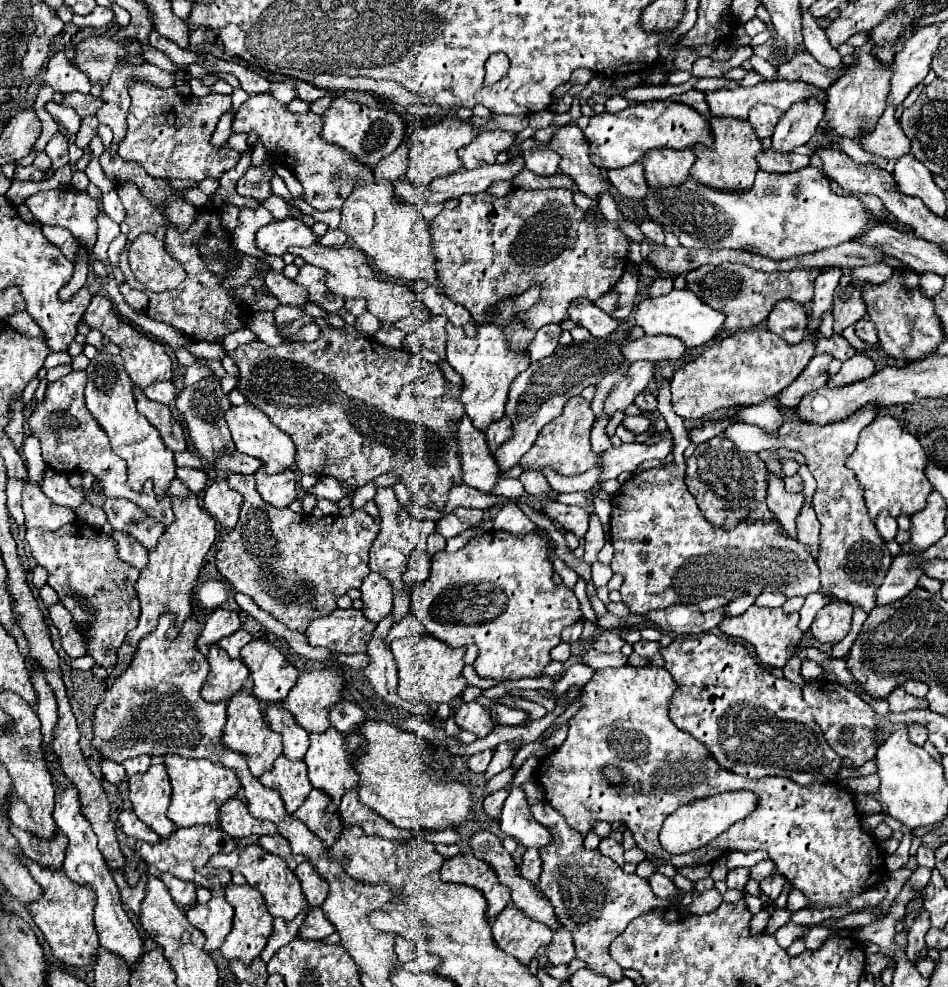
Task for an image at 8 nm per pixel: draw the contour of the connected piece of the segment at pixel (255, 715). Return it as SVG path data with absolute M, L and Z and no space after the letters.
M240 688L240 692L232 694L232 698L228 700L228 722L224 728L224 746L234 750L234 752L244 752L250 756L248 764L250 764L250 772L254 776L262 776L266 770L272 768L272 762L278 758L278 754L282 754L282 746L280 746L280 734L272 732L272 728L266 724L262 712L260 712L260 702L258 698L248 692L246 688Z

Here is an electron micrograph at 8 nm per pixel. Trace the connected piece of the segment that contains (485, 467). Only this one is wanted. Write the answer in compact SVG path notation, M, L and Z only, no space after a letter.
M462 416L456 438L460 444L464 482L476 490L490 492L500 478L500 468L494 454L488 450L484 432L476 430L468 416Z

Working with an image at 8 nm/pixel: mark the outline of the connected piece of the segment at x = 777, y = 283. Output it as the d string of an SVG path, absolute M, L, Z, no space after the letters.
M722 264L722 266L700 266L686 274L688 288L708 306L726 316L726 330L750 330L754 324L760 324L768 318L778 300L794 300L798 304L812 302L814 278L818 270L790 270L790 272L756 272L748 266Z

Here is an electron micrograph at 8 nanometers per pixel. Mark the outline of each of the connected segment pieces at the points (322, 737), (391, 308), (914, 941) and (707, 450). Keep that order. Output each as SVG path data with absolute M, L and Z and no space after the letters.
M332 726L326 732L310 734L310 748L308 748L306 756L304 756L304 762L308 764L308 774L310 774L312 786L328 792L330 798L332 798L332 804L328 806L328 812L334 812L340 806L340 800L342 800L344 792L358 784L354 758L362 756L364 750L366 750L366 740L362 738L362 746L358 750L354 750L354 752L348 752L348 734L338 732Z
M318 242L308 246L308 248L292 248L288 250L294 256L302 256L308 264L316 264L326 270L326 286L330 288L332 294L342 296L342 298L364 298L368 302L368 312L380 318L382 322L396 322L400 318L406 318L408 314L414 312L418 306L418 296L416 292L406 286L406 284L396 284L382 280L374 274L366 254L362 250L356 250L352 246L334 246L334 248L324 248Z
M922 910L922 914L916 918L916 922L912 926L908 926L908 948L906 948L906 958L916 966L918 962L918 956L920 952L926 948L926 942L924 942L924 936L930 928L930 922L928 922L928 912Z
M721 434L696 446L688 458L686 484L704 518L718 528L732 530L742 520L774 520L774 514L766 506L766 464L754 452L740 452Z

